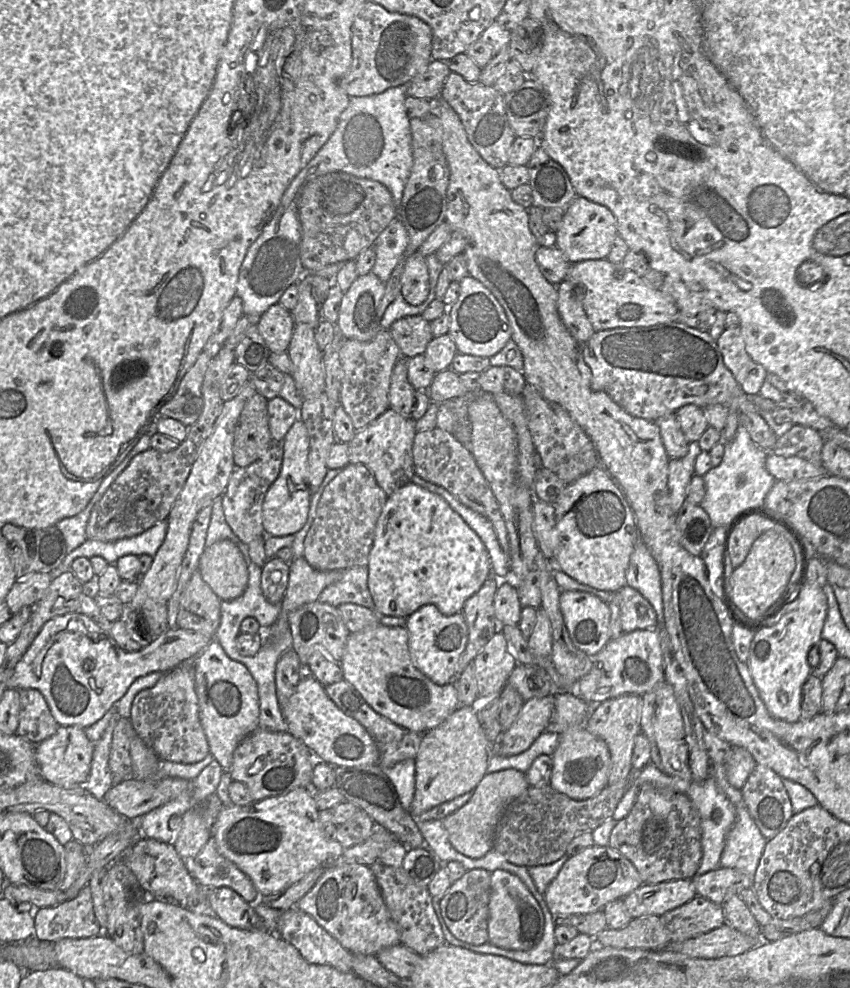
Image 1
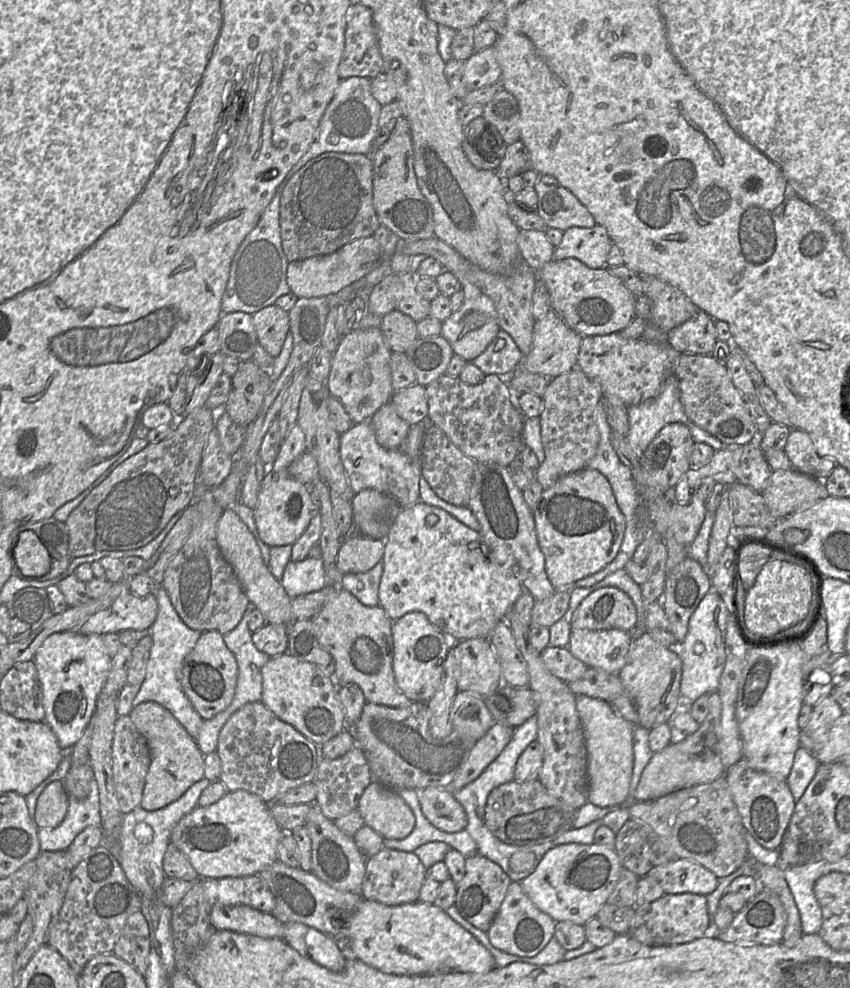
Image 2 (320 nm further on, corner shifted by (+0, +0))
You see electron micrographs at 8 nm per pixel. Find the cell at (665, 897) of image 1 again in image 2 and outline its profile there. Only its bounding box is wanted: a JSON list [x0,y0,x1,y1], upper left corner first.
[647,858,718,896]

